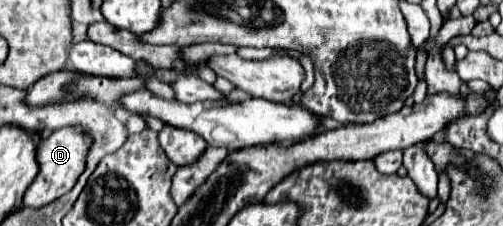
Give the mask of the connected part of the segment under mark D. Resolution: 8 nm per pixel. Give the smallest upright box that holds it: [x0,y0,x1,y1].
[24,128,90,208]

